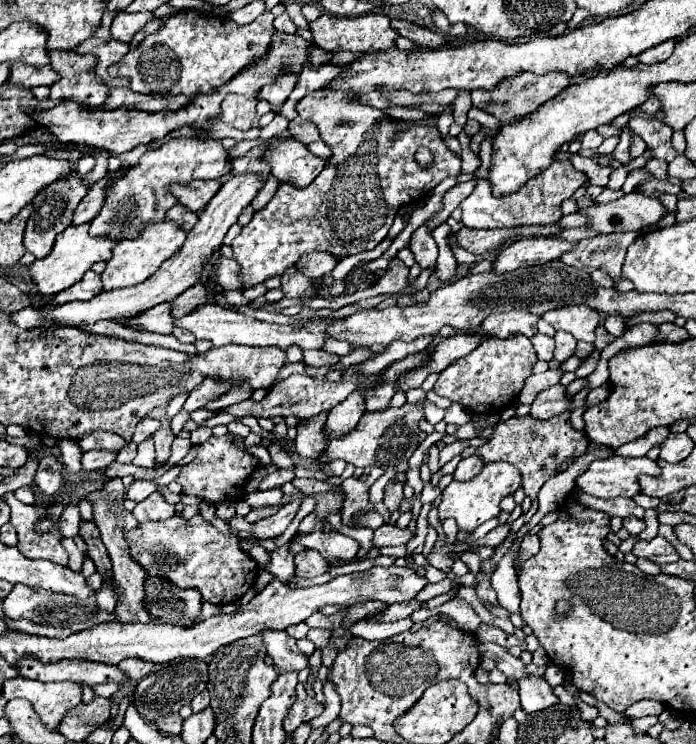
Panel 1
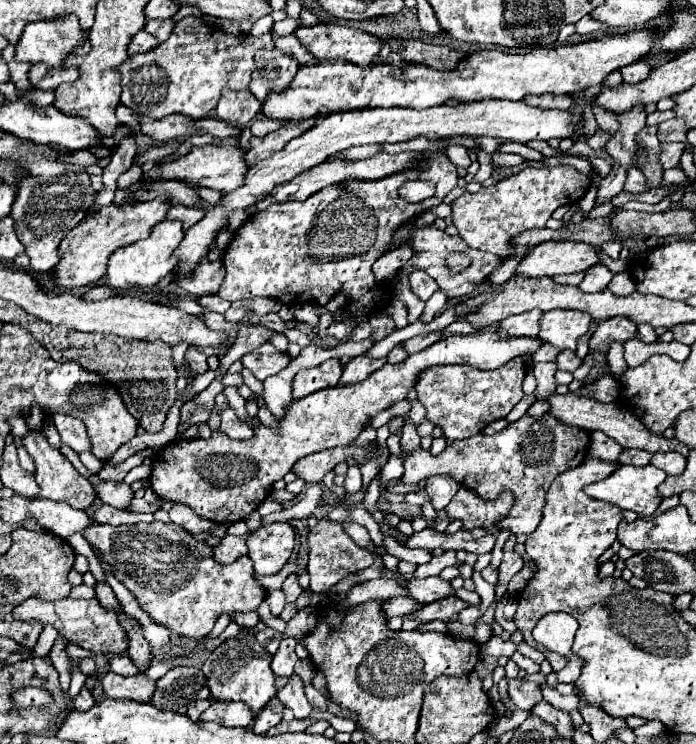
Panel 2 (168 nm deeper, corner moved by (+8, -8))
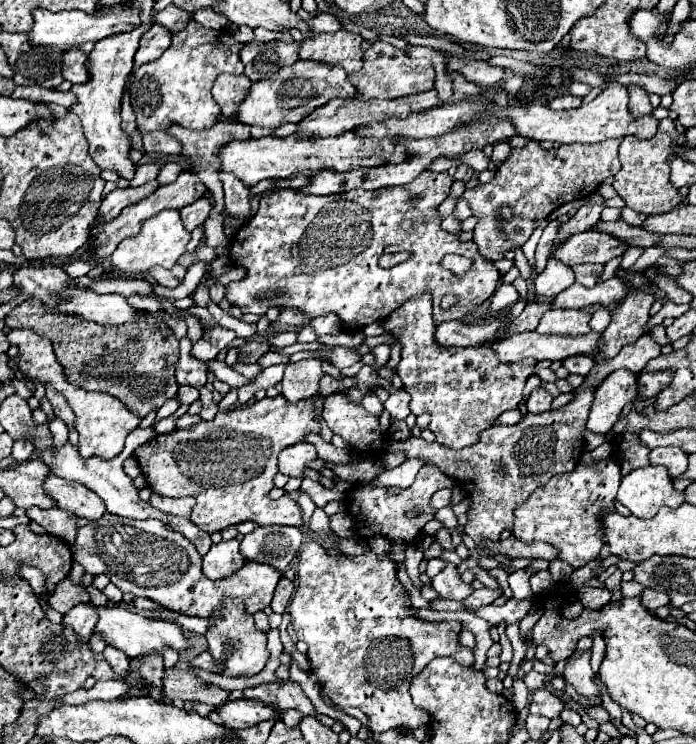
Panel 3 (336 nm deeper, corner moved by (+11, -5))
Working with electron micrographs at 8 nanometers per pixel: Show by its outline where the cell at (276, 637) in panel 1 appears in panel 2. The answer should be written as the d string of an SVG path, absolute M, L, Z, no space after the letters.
M291 675L289 683L277 691L277 697L283 701L285 707L289 707L295 713L295 719L309 719L311 717L311 705L303 693L303 683L299 675Z

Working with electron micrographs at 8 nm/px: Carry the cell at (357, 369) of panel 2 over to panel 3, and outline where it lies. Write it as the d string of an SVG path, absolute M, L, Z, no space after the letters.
M386 344L376 346L376 348L372 348L370 354L374 356L374 366L376 368L382 368L388 362L388 358L390 358L390 346L386 346Z

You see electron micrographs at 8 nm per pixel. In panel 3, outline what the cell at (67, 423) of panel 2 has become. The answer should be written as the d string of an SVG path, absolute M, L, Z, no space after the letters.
M46 388L46 398L48 398L48 402L54 406L54 414L56 414L56 418L60 418L68 428L74 428L76 416L74 416L72 408L68 406L66 398L64 398L60 392L56 392L54 388Z

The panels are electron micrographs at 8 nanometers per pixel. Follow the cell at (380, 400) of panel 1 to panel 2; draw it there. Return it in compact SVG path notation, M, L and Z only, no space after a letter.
M327 359L325 363L299 371L293 379L293 399L301 399L309 393L315 393L325 387L333 387L339 383L341 377L341 363L339 359Z

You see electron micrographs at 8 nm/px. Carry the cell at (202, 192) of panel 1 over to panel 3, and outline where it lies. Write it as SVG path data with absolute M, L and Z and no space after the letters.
M152 180L152 182L146 182L146 184L138 186L138 188L116 188L116 190L112 190L112 192L102 200L100 216L102 216L104 220L116 218L122 208L126 208L126 206L130 206L130 204L136 204L136 202L140 202L142 198L150 196L158 186L160 186L160 184L158 184L156 180Z

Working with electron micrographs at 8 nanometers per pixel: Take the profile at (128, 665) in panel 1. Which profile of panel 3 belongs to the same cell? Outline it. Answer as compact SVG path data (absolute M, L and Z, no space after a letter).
M106 648L102 654L104 654L104 660L112 666L112 670L118 676L124 676L128 672L128 656L124 656L124 652L120 652L116 648Z

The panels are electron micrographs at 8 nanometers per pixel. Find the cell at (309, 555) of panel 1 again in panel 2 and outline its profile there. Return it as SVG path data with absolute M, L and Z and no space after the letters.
M291 573L287 579L285 579L285 583L283 583L283 593L285 593L285 599L287 599L287 603L293 603L299 595L301 595L301 587L299 587L299 581L297 581L297 575L295 573Z

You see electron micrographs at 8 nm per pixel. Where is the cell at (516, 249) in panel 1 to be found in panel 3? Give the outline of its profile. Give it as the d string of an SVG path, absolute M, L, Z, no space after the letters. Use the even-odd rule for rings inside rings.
M588 230L570 236L562 244L556 246L556 250L550 254L550 258L560 260L566 266L576 266L576 264L588 264L588 262L598 262L606 264L608 260L620 256L626 252L626 244L614 236ZM566 258L566 260L564 260Z

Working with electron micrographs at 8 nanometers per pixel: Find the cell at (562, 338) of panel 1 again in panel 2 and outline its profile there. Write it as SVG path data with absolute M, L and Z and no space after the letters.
M561 351L559 357L557 357L557 367L561 371L571 371L573 373L581 363L583 363L583 359L579 359L575 355L575 351Z

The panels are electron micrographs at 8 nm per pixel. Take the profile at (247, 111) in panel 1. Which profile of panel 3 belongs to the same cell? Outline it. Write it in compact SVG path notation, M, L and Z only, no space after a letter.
M220 74L214 82L212 96L220 104L224 118L234 118L240 104L250 92L252 82L246 76L234 76L234 74Z

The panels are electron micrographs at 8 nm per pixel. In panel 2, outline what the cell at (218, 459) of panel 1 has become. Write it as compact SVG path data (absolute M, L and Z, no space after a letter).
M495 331L445 337L429 349L409 355L401 365L385 363L361 383L327 387L315 391L315 395L291 401L285 409L285 417L277 419L277 429L265 425L255 427L255 435L247 441L235 441L223 431L213 431L209 439L181 439L169 443L153 455L153 471L149 477L151 489L161 499L189 505L199 517L213 523L245 521L259 503L269 497L273 483L283 479L297 459L337 445L351 445L371 417L407 397L407 391L423 369L449 363L475 369L497 369L509 359L533 355L541 345L543 341L539 337L501 339Z

